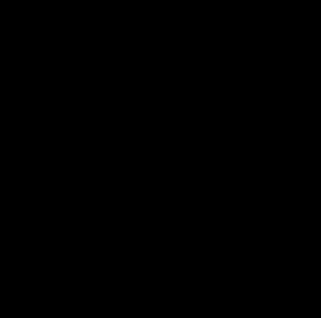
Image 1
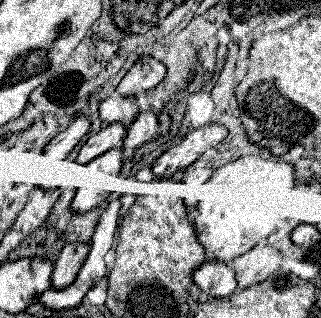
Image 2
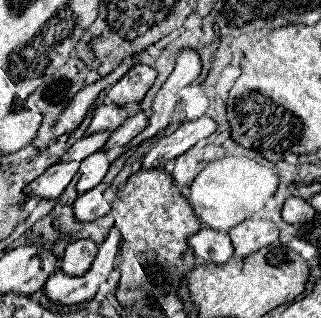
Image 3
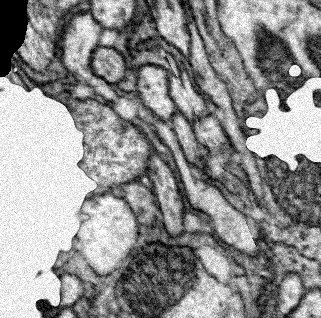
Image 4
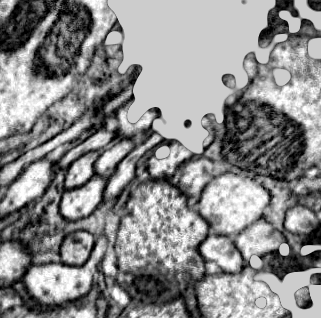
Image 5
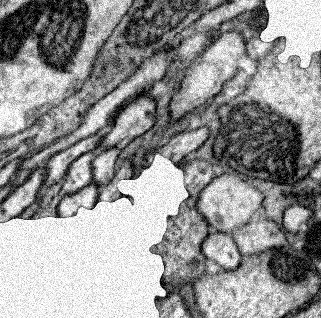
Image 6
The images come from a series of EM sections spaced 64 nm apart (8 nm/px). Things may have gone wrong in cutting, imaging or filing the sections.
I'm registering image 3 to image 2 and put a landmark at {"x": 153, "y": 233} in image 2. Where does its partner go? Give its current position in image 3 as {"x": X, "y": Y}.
{"x": 147, "y": 212}

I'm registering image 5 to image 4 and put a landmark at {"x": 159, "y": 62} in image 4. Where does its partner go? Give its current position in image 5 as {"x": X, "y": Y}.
{"x": 57, "y": 197}

